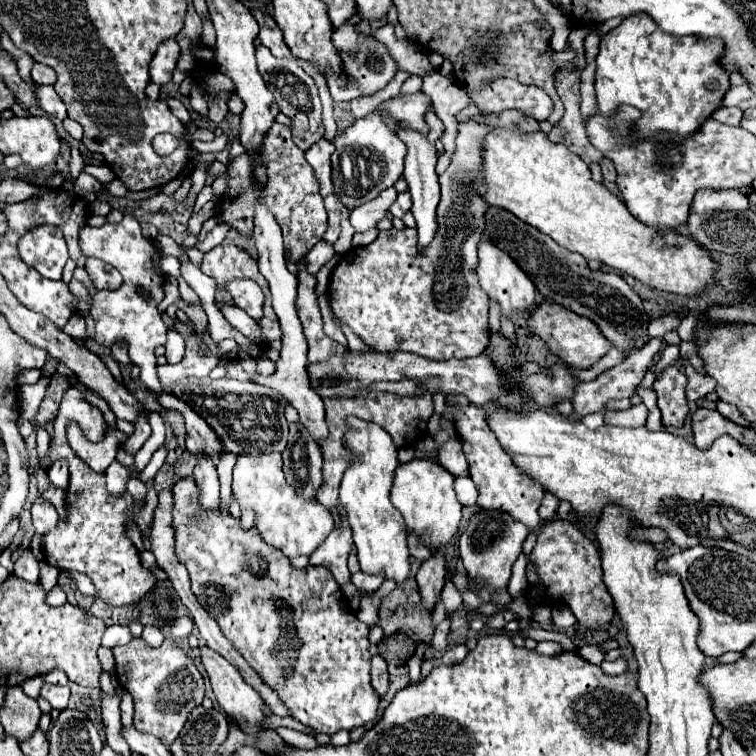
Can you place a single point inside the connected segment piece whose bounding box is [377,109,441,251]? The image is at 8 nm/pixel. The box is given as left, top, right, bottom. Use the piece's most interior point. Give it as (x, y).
(421, 157)

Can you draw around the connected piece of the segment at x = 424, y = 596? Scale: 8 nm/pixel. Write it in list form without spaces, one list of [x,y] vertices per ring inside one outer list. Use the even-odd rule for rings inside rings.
[[[435,553],[431,559],[423,561],[421,569],[415,575],[419,593],[421,593],[421,601],[423,601],[425,609],[429,609],[429,611],[435,607],[437,599],[441,597],[441,591],[445,585],[445,573],[447,573],[445,559],[439,553]]]

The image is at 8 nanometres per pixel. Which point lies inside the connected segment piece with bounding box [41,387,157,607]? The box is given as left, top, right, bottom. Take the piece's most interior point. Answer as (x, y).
(92, 539)

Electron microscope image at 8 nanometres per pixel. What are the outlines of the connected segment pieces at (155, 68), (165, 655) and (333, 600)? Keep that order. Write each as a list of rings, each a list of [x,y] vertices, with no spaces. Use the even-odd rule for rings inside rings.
[[[169,39],[159,45],[153,61],[151,61],[151,83],[163,87],[171,81],[171,75],[177,67],[179,59],[179,45],[175,39]]]
[[[141,637],[131,639],[129,645],[115,647],[113,655],[117,661],[117,681],[127,693],[131,693],[135,703],[135,729],[151,733],[165,745],[171,745],[181,733],[189,713],[201,705],[205,695],[203,675],[195,667],[193,659],[187,657],[173,639],[165,639],[159,647],[149,647]]]
[[[191,477],[173,485],[173,501],[175,553],[189,571],[193,593],[243,659],[281,697],[289,715],[327,735],[371,723],[377,717],[379,695],[369,681],[369,627],[355,617],[331,571],[323,565],[293,569],[289,559],[279,549],[267,545],[257,529],[243,531],[237,519],[221,511],[203,513],[197,501],[197,485]],[[213,581],[215,593],[207,593]]]

